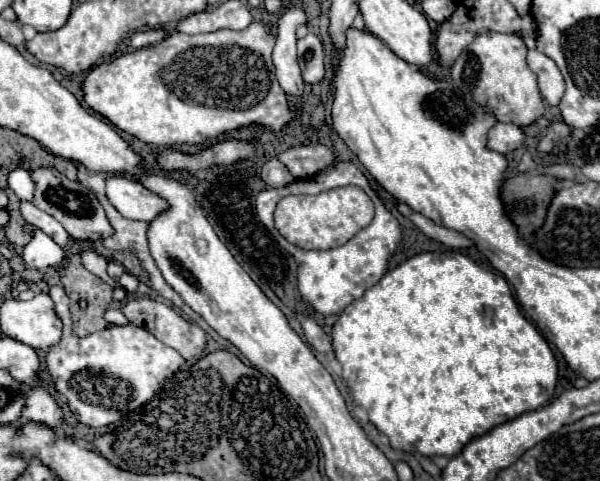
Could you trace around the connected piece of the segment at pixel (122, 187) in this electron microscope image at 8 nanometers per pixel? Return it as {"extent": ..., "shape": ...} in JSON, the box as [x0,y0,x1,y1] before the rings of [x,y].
{"extent":[105,175,167,221],"shape":[[[121,175],[107,177],[105,195],[109,203],[127,219],[151,221],[167,207],[161,197],[147,191],[141,183],[125,179]]]}

